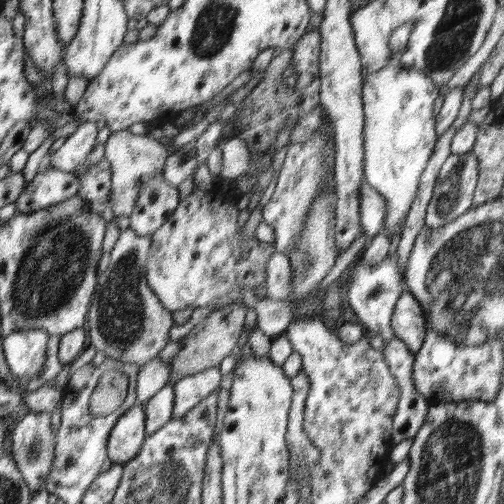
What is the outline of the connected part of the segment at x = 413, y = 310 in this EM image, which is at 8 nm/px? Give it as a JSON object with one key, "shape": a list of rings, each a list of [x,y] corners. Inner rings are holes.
{"shape":[[[405,290],[396,301],[391,316],[393,336],[404,342],[415,356],[424,342],[428,327],[427,313],[415,296]]]}

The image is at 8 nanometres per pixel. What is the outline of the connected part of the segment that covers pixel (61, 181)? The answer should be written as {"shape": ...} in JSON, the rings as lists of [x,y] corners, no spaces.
{"shape":[[[57,169],[43,170],[15,200],[16,211],[31,213],[64,202],[77,195],[78,177]]]}

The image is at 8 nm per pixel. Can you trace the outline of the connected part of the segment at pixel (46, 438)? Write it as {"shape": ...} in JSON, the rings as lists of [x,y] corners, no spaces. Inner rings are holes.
{"shape":[[[29,412],[12,432],[12,456],[32,490],[45,486],[53,465],[56,439],[50,424],[51,413]]]}

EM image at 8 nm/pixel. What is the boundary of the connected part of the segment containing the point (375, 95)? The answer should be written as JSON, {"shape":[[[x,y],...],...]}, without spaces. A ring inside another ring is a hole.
{"shape":[[[385,66],[377,72],[370,71],[363,81],[364,110],[364,180],[386,199],[387,209],[383,227],[379,234],[390,238],[399,226],[405,223],[410,207],[418,192],[420,176],[424,173],[432,156],[438,135],[434,118],[434,104],[444,89],[433,83],[428,76],[416,69],[399,69]]]}

